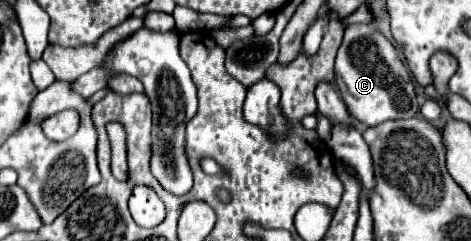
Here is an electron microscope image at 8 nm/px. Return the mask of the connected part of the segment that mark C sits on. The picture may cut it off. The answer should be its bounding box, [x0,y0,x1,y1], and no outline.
[335,24,418,128]

